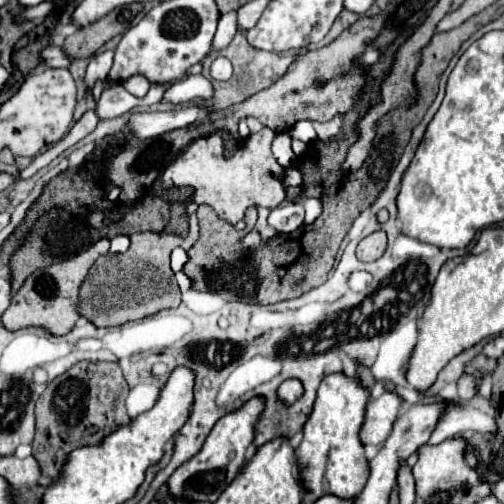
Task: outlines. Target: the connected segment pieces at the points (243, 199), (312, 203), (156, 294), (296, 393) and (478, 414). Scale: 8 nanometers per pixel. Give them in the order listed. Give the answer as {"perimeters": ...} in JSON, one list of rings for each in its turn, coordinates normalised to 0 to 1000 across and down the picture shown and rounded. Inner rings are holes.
{"perimeters":[[[[526,252],[522,260],[494,268],[486,276],[486,288],[462,312],[450,315],[442,308],[442,276],[438,276],[435,264],[419,264],[411,272],[395,272],[367,300],[359,300],[351,308],[351,315],[319,343],[319,371],[323,375],[339,375],[339,371],[363,375],[363,371],[375,371],[375,375],[383,375],[383,399],[391,407],[411,403],[411,407],[423,411],[423,419],[438,435],[446,435],[458,446],[470,446],[486,431],[486,419],[494,411],[534,411],[534,415],[546,415],[546,411],[554,411],[565,399],[565,363],[562,363],[565,335],[542,312],[538,284],[542,284],[542,260]]],[[[603,383],[597,391],[605,411],[605,442],[621,442],[637,427],[637,399],[629,399],[627,393],[611,393]]],[[[375,427],[375,462],[371,470],[339,466],[339,462],[264,462],[260,486],[240,506],[204,506],[177,534],[169,558],[157,573],[153,621],[173,629],[188,649],[232,649],[256,637],[276,637],[284,629],[308,625],[323,613],[351,609],[359,601],[351,558],[335,530],[335,502],[347,490],[363,490],[367,498],[391,478],[395,442],[391,427]]],[[[573,752],[573,756],[562,756],[558,760],[558,768],[554,768],[550,780],[554,780],[554,788],[565,800],[581,800],[581,796],[589,796],[589,788],[597,788],[601,768],[597,768],[597,760],[589,752]]],[[[923,804],[923,812],[891,812],[883,827],[867,839],[867,851],[859,855],[851,883],[867,883],[883,871],[895,871],[911,855],[954,855],[954,859],[982,859],[986,843],[978,835],[978,823],[942,812],[938,804]]]]}

